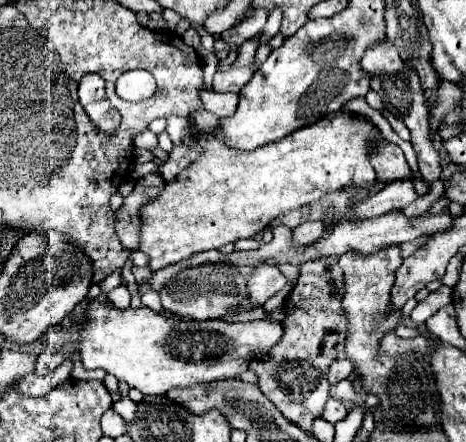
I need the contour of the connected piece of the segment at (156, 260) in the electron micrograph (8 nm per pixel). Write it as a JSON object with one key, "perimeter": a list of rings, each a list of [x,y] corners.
{"perimeter":[[[339,110],[319,118],[315,124],[307,124],[291,136],[283,140],[265,144],[255,148],[253,152],[237,152],[221,144],[211,134],[197,134],[195,142],[205,148],[205,152],[187,166],[175,180],[167,182],[161,196],[147,206],[143,206],[143,232],[139,250],[149,254],[151,262],[149,268],[155,272],[157,268],[165,268],[169,264],[177,264],[179,260],[203,252],[203,250],[217,250],[229,242],[237,242],[241,238],[253,238],[265,226],[269,226],[277,216],[301,208],[305,204],[317,202],[329,192],[347,188],[347,186],[361,186],[371,188],[377,184],[375,168],[371,166],[369,158],[373,154],[375,144],[383,140],[381,130],[365,118],[355,116],[353,112]]]}

